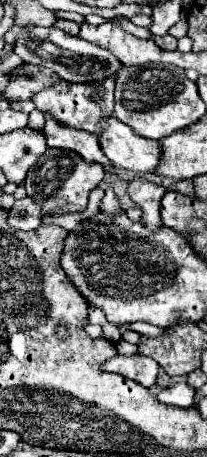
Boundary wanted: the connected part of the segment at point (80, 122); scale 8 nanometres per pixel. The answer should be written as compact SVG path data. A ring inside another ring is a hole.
M110 76L102 82L92 82L92 84L68 84L68 82L60 80L58 84L38 92L32 100L42 114L52 116L58 124L98 134L100 120L108 118L114 108L114 76Z

